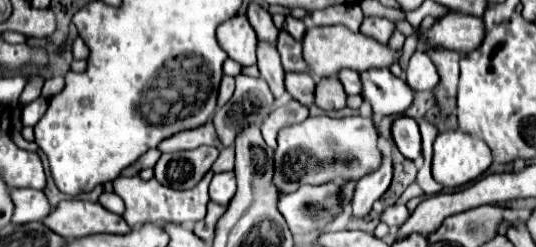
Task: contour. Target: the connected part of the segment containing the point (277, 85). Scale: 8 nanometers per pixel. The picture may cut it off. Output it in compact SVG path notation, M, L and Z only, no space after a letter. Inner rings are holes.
M259 40L259 46L257 46L257 66L259 66L259 72L261 72L263 80L269 84L273 96L281 98L285 94L285 84L283 84L285 70L281 66L279 52L277 52L277 48L273 44Z

